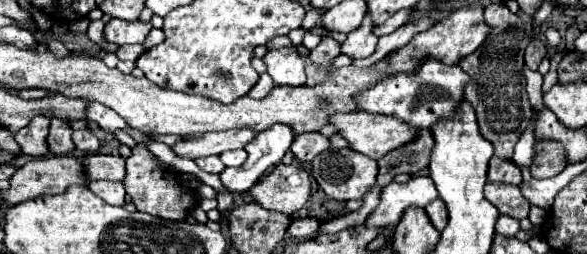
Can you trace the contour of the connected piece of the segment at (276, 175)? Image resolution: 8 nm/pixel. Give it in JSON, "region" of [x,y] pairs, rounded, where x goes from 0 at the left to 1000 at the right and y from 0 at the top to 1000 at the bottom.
{"region":[[[475,642],[458,689],[441,697],[434,736],[424,736],[417,768],[451,823],[499,846],[530,776],[530,697],[503,650]]]}

